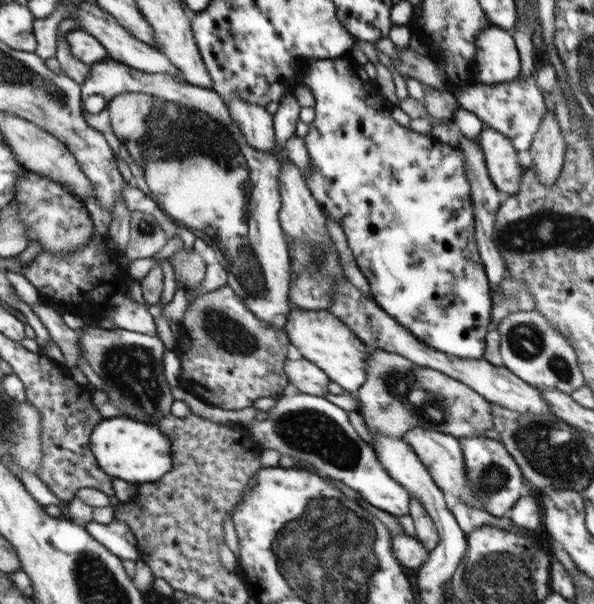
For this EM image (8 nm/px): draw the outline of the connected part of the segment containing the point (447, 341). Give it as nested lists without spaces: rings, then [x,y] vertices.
[[[349,53],[330,59],[310,59],[302,66],[302,73],[304,74],[303,84],[311,89],[315,98],[315,119],[308,124],[309,131],[304,138],[308,155],[311,158],[311,167],[303,172],[306,184],[325,216],[330,216],[342,226],[347,238],[347,246],[353,253],[358,269],[368,279],[375,302],[384,312],[392,316],[396,323],[434,350],[458,358],[482,359],[485,339],[492,328],[492,290],[478,253],[474,206],[462,153],[456,147],[444,144],[435,138],[432,139],[429,134],[418,133],[412,131],[410,127],[400,126],[392,118],[391,106],[378,84],[368,77],[364,66],[351,58]]]

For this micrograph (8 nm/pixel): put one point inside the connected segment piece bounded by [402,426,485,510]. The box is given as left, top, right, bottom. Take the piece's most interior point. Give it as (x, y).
(441, 454)

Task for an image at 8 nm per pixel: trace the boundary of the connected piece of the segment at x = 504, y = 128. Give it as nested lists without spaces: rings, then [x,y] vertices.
[[[535,78],[497,83],[496,86],[472,82],[463,87],[454,89],[457,102],[468,112],[476,114],[486,127],[492,127],[507,136],[517,151],[528,150],[540,123],[547,113],[541,90],[536,87]]]

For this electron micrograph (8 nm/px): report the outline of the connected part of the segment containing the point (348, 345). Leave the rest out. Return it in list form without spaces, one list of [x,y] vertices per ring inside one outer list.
[[[292,308],[288,313],[284,334],[304,359],[316,364],[332,382],[342,386],[344,391],[356,392],[364,384],[370,348],[328,310]]]

